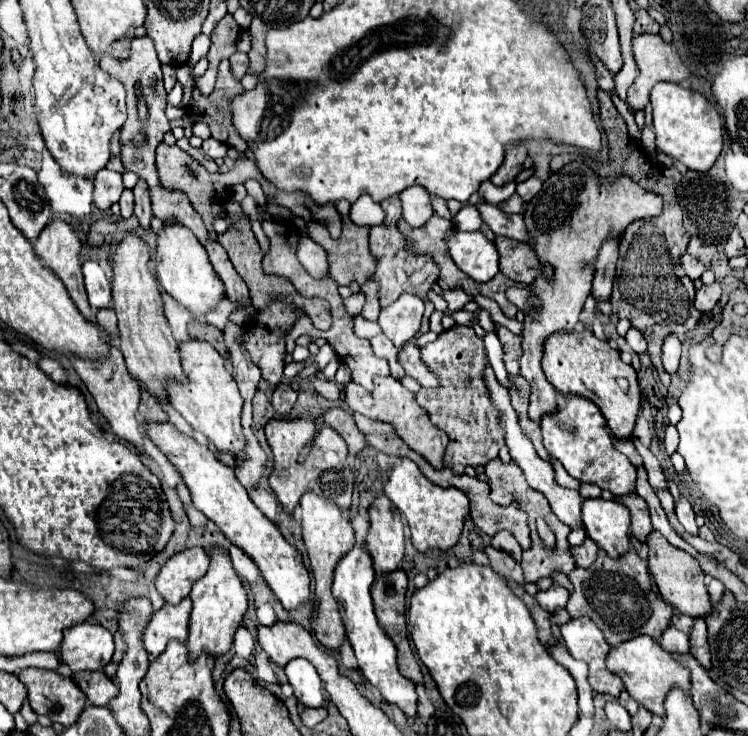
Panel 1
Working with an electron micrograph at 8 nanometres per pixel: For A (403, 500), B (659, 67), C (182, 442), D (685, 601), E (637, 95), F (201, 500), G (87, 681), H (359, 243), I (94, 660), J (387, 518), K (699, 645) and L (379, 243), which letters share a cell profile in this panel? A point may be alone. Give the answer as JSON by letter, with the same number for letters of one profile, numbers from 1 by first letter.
{"A":1,"B":2,"C":3,"D":4,"E":2,"F":3,"G":5,"H":6,"I":7,"J":8,"K":9,"L":10}

